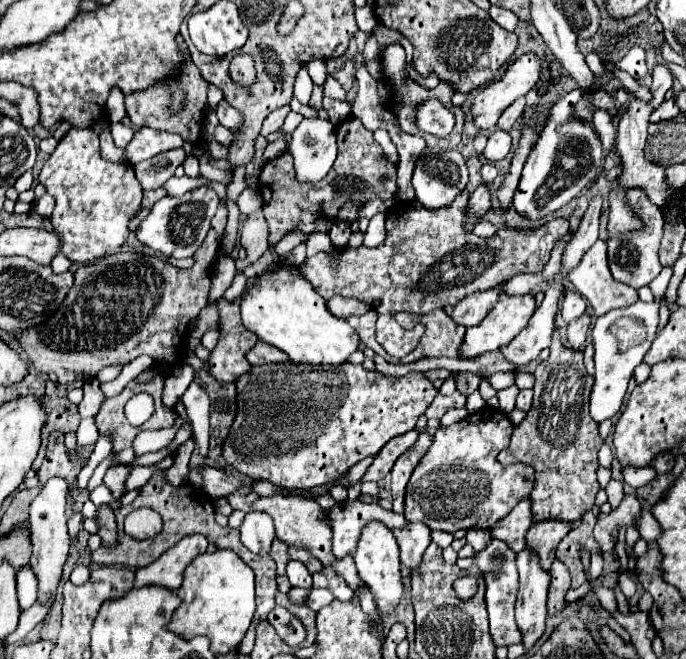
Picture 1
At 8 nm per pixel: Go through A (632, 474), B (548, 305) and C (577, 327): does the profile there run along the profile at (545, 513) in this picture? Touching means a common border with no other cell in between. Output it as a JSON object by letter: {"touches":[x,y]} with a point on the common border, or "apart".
{"A":"apart","B":{"touches":[552,334]},"C":{"touches":[572,347]}}

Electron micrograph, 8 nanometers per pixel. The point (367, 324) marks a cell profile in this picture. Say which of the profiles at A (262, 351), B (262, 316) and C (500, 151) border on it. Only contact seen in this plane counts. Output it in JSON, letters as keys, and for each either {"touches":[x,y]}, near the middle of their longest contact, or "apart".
{"A":"apart","B":{"touches":[356,332]},"C":"apart"}

